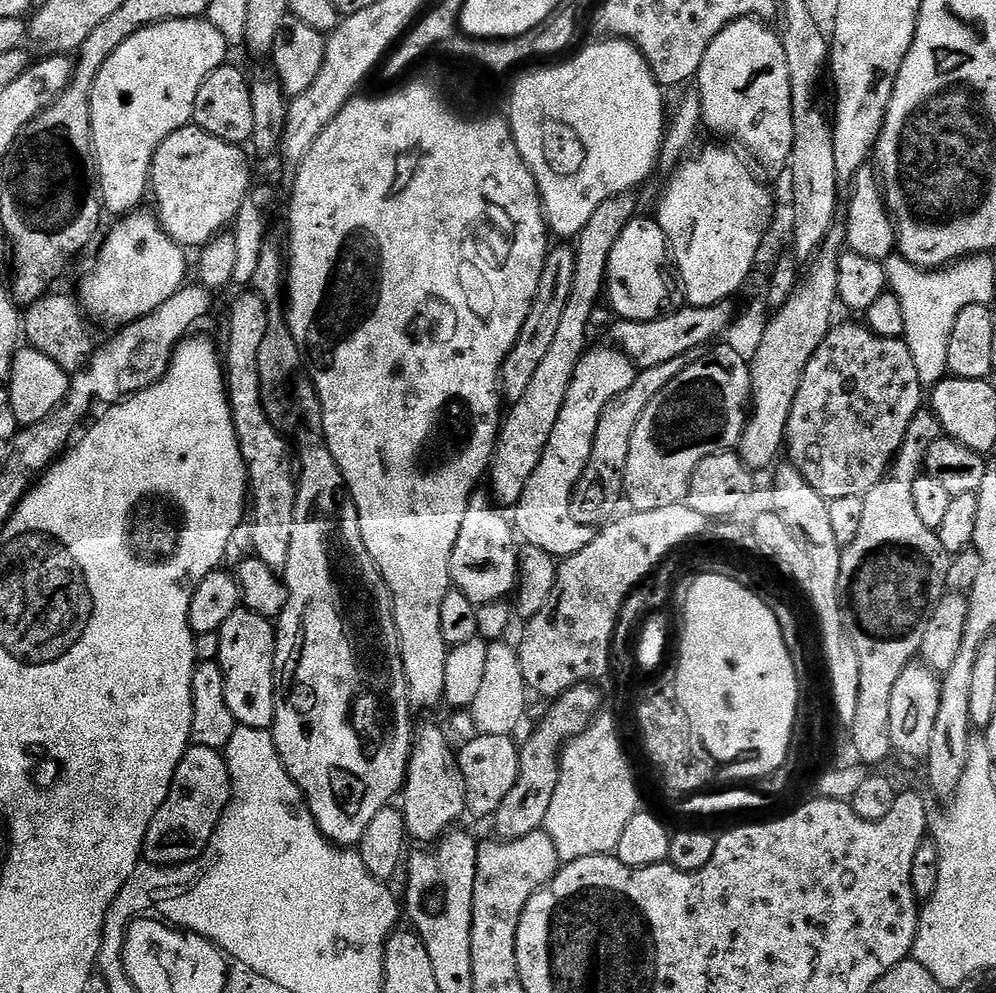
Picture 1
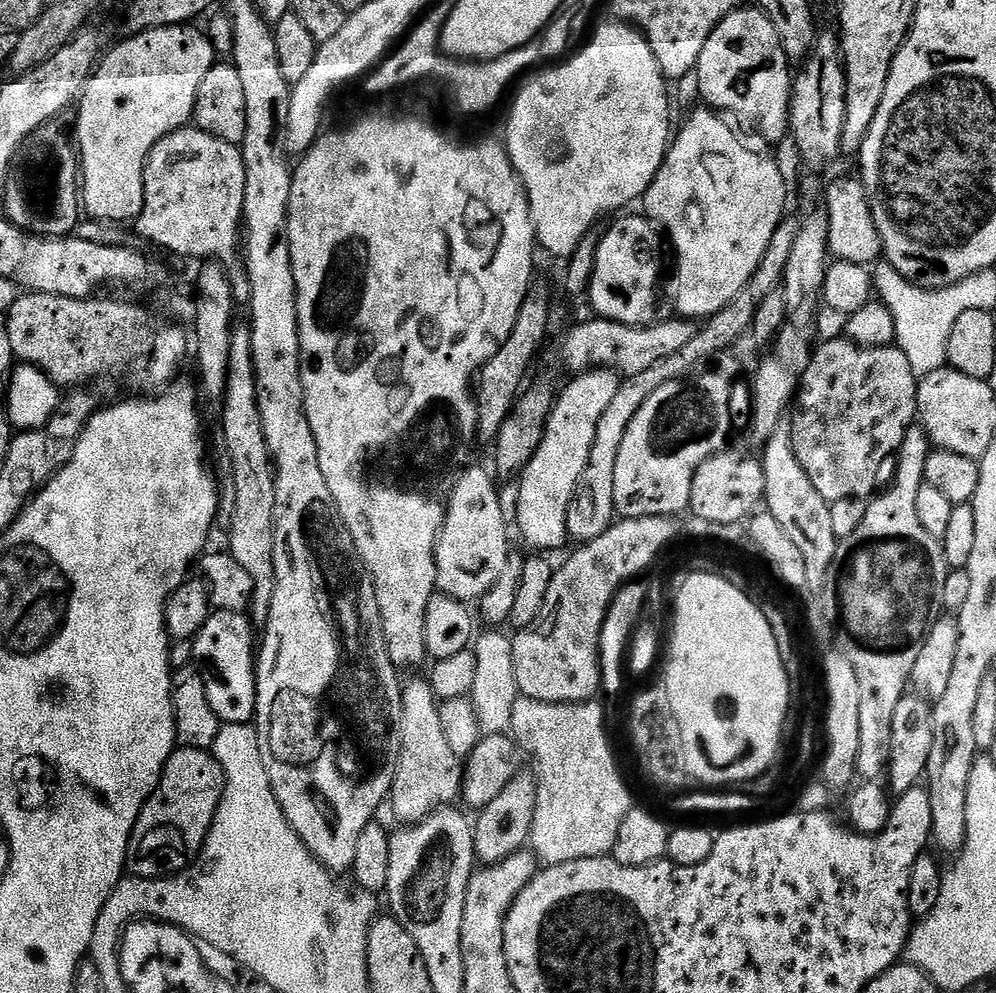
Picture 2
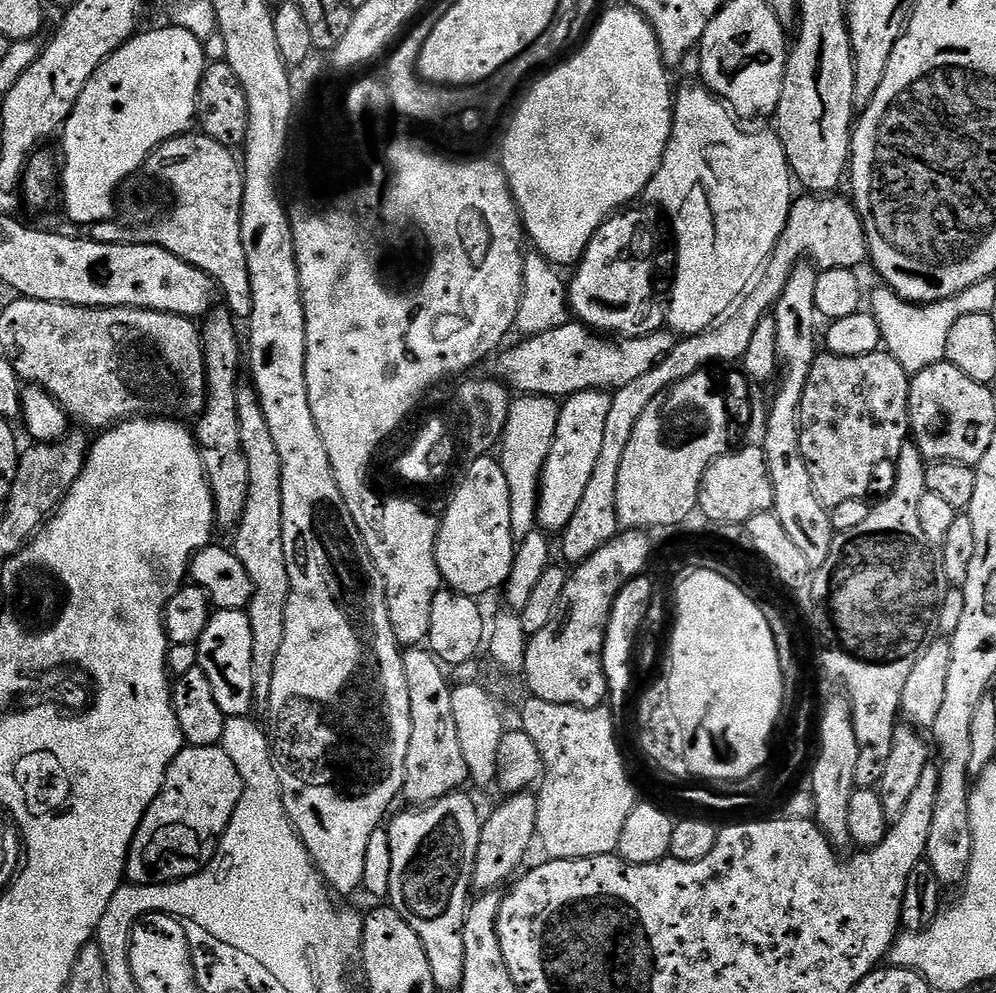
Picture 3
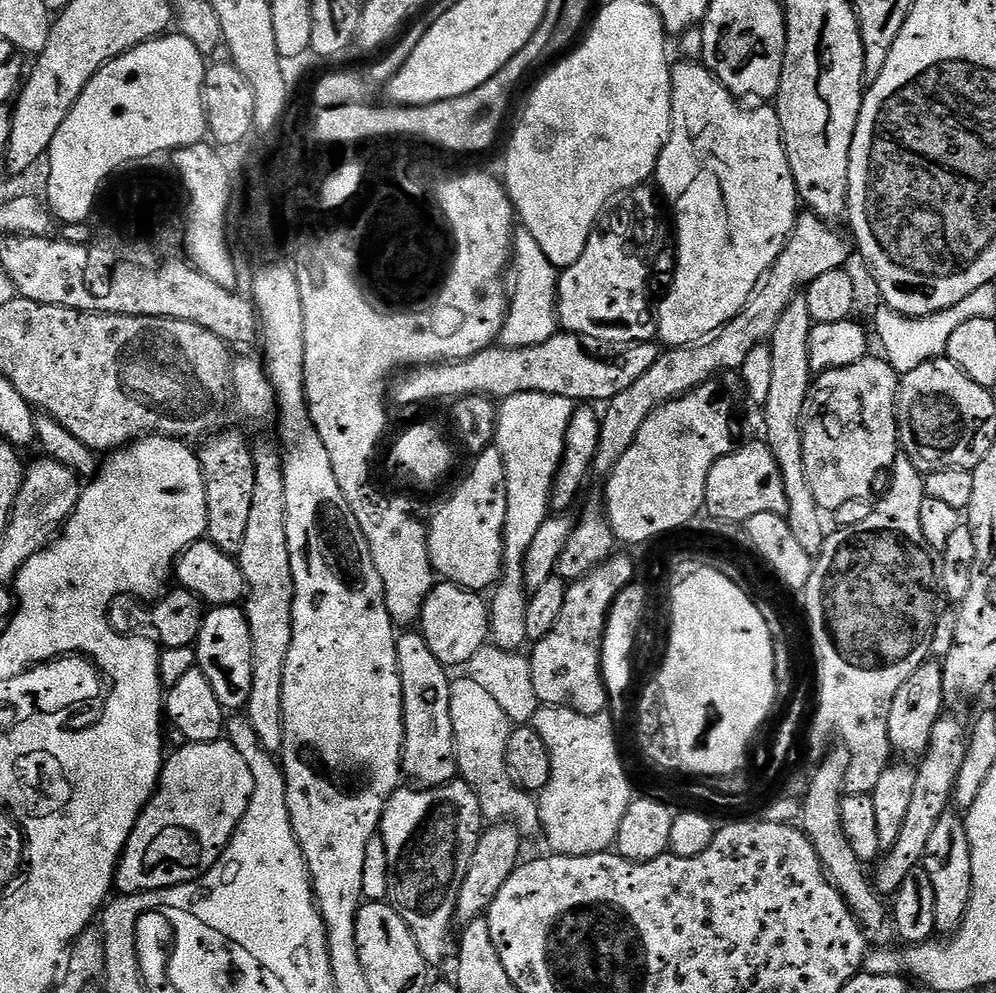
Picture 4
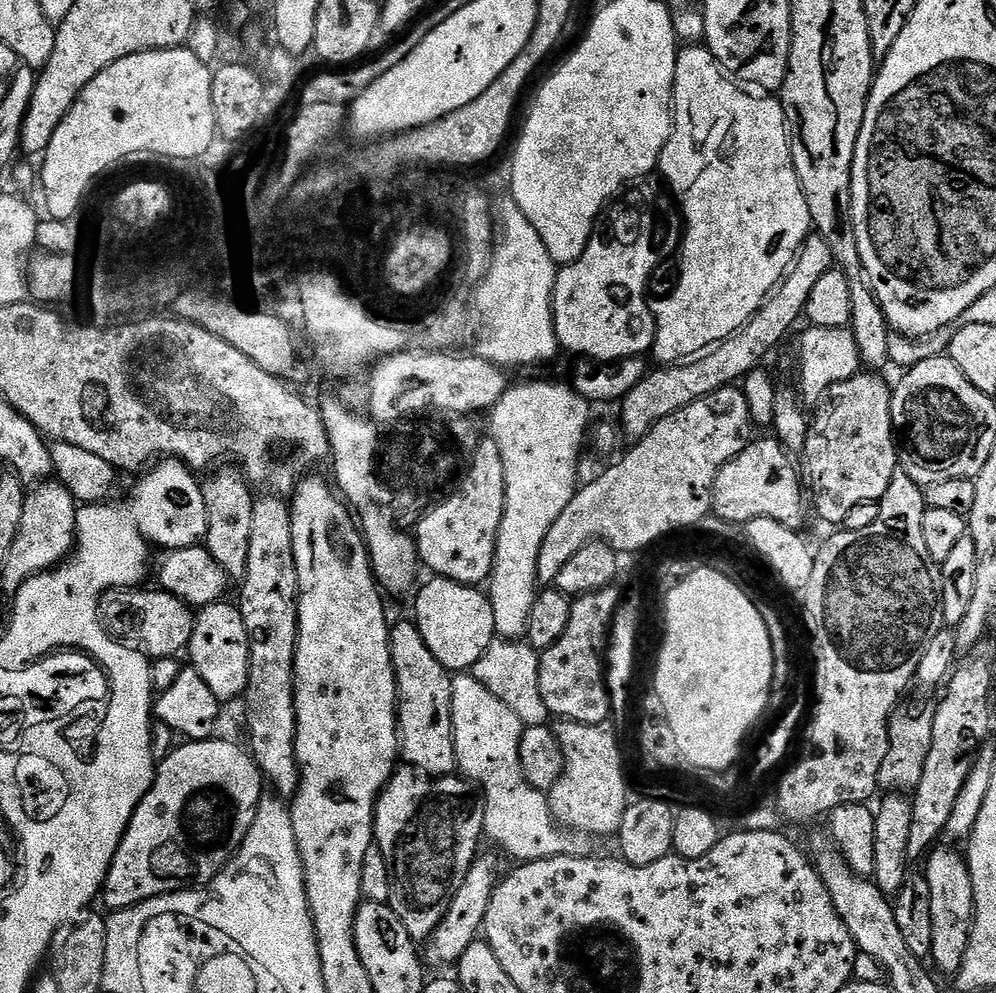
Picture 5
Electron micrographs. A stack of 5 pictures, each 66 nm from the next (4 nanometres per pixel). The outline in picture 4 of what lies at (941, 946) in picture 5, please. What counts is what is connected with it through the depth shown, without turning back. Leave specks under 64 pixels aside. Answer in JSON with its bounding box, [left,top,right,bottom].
[922,810,972,933]

